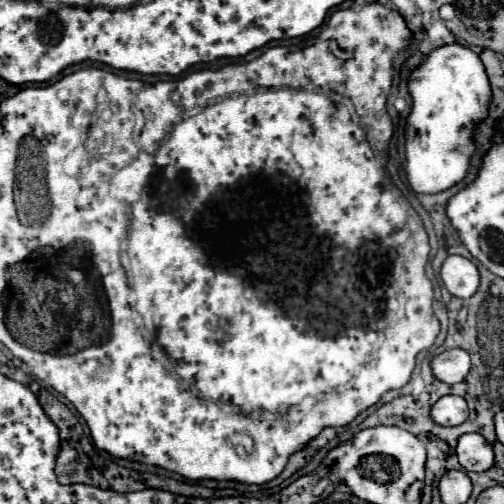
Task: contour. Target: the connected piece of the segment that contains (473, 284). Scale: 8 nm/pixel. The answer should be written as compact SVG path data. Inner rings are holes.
M448 255L442 263L440 277L444 281L444 287L460 299L468 299L476 293L480 285L480 275L476 265L460 255Z

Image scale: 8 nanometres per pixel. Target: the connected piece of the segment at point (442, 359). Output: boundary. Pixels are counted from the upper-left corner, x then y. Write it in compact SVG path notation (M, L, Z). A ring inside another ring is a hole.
M448 349L430 361L432 375L444 383L460 383L470 371L470 355L464 349Z

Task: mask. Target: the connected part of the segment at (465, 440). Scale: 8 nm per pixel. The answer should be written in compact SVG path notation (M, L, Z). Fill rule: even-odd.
M464 433L458 439L458 461L466 471L486 471L494 463L494 453L490 443L478 433Z

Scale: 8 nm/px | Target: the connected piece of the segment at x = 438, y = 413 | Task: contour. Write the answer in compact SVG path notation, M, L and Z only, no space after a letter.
M444 395L440 397L430 411L430 417L444 427L454 427L460 425L468 419L468 407L466 401L458 395Z

